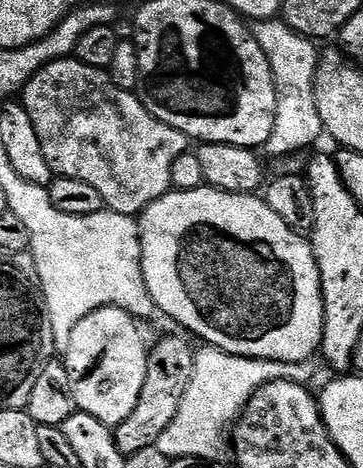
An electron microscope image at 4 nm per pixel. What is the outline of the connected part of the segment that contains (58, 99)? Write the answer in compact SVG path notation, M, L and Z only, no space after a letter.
M74 57L53 61L33 73L31 80L23 84L21 102L33 121L37 141L41 141L41 153L45 153L45 161L49 161L52 172L56 176L73 177L85 181L85 185L93 185L93 189L101 193L106 210L135 217L172 190L173 161L189 150L187 135L153 117L138 94L121 89L104 68L85 65Z

